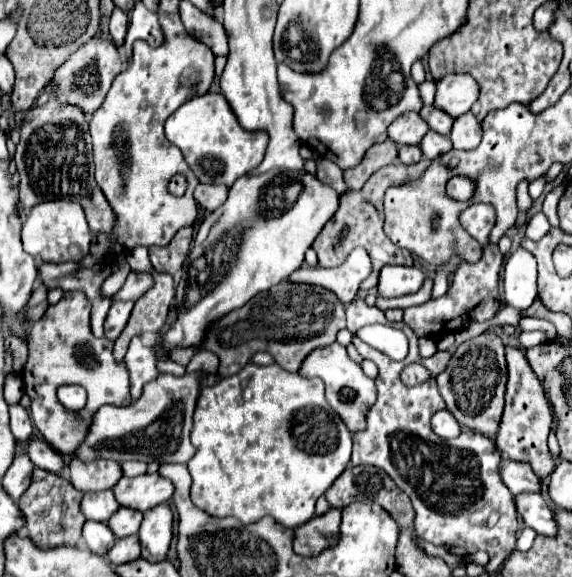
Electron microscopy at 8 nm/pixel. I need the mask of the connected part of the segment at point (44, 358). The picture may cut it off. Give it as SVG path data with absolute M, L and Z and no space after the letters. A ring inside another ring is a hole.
M66 291L64 297L56 303L50 305L46 309L46 313L32 325L30 337L28 337L28 363L24 365L22 371L22 379L24 379L24 393L32 399L30 405L30 413L32 413L32 421L34 427L42 433L42 437L48 441L48 445L52 445L60 455L70 455L80 441L86 437L86 429L88 423L94 415L94 411L100 405L130 405L130 393L128 393L128 373L126 373L126 365L114 361L112 357L112 341L108 339L96 339L90 331L90 301L82 291ZM64 383L78 383L88 391L88 403L84 409L80 411L70 411L64 409L64 405L58 401L56 397L56 389Z

